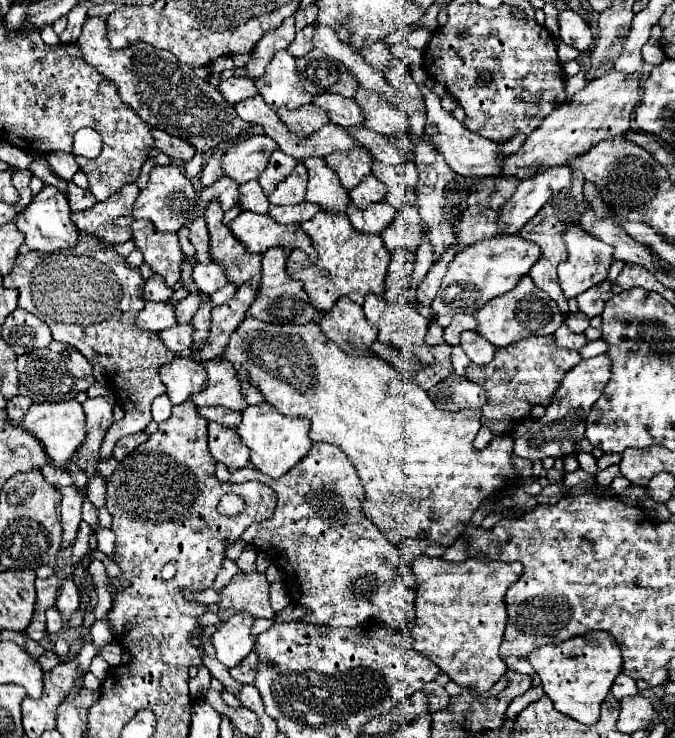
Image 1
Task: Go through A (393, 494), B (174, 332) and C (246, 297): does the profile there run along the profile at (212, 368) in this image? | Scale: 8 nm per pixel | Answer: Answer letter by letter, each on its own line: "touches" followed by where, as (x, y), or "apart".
A: touches (230, 362)
B: apart
C: touches (213, 359)

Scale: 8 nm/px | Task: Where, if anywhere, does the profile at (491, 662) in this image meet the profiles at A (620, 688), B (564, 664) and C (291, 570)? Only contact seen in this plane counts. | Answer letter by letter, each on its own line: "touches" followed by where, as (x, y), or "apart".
A: apart
B: apart
C: touches (414, 608)

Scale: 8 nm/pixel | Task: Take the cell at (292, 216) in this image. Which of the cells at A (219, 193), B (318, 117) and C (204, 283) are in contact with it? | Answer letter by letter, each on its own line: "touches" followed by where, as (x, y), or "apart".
A: apart
B: apart
C: apart

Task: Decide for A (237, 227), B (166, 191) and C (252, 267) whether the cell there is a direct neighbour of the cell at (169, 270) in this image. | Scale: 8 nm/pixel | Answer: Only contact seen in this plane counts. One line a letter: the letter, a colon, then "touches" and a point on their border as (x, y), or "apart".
A: apart
B: touches (153, 224)
C: apart

